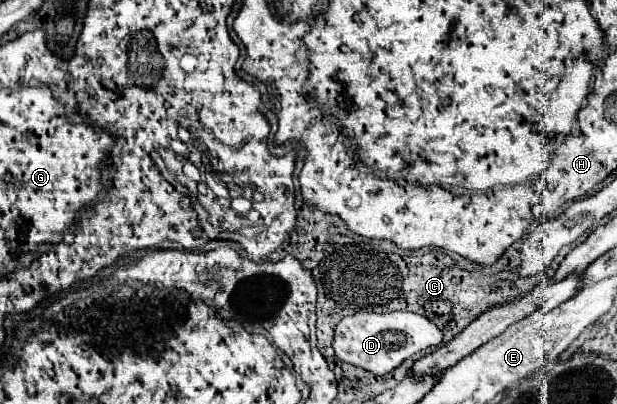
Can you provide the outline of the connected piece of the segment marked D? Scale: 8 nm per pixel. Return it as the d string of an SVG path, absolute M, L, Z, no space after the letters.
M357 312L343 318L335 328L333 350L339 360L365 368L377 376L395 370L403 360L413 354L441 344L441 330L425 316L413 312L389 312L389 314L369 314Z

